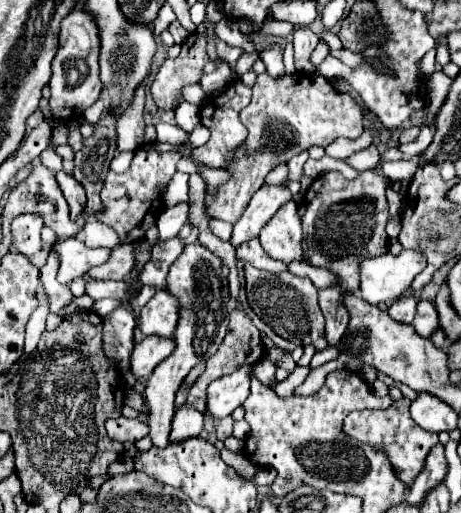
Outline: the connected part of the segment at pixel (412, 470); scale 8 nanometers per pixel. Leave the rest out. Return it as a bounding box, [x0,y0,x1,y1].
[342,397,438,485]

